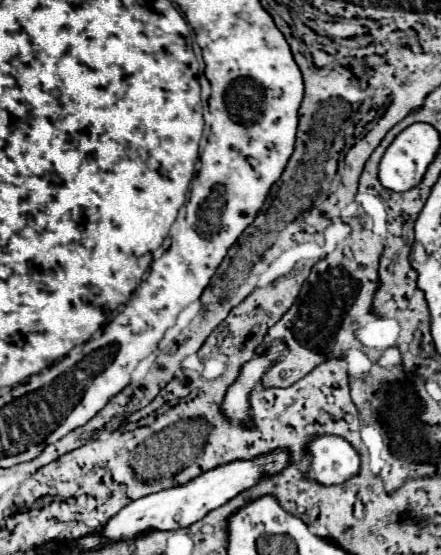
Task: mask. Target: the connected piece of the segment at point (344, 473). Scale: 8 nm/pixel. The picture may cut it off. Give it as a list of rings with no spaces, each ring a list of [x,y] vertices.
[[[316,435],[308,441],[310,467],[304,477],[320,485],[342,485],[360,471],[360,453],[338,435]]]

